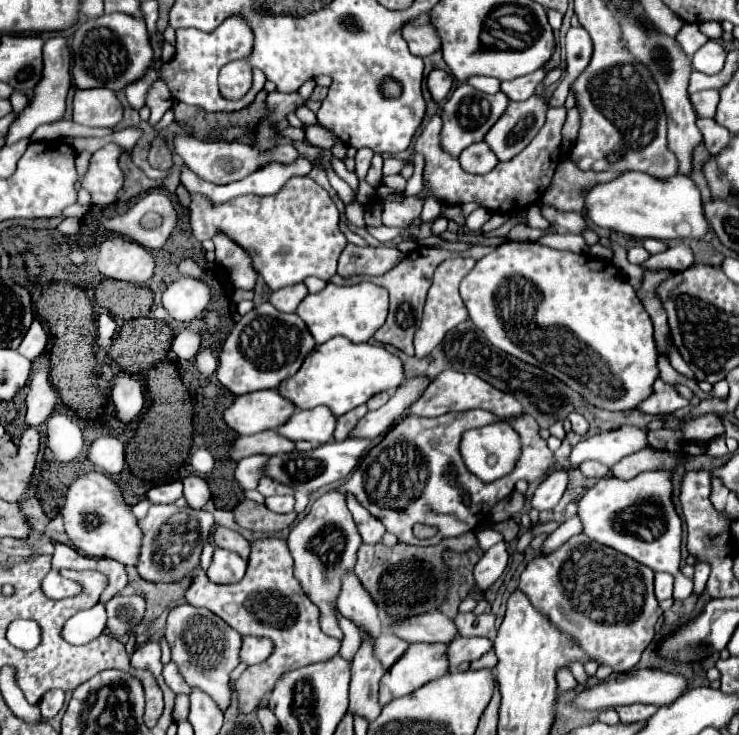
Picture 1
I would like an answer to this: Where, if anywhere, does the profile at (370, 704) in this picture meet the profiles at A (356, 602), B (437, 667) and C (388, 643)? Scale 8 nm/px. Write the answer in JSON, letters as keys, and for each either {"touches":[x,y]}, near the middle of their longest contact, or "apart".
{"A":{"touches":[368,634]},"B":{"touches":[378,689]},"C":{"touches":[375,655]}}

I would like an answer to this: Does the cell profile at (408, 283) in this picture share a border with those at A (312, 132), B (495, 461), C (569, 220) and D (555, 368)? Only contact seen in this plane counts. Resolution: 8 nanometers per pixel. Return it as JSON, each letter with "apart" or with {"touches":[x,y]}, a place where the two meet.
{"A":"apart","B":"apart","C":"apart","D":{"touches":[487,254]}}

